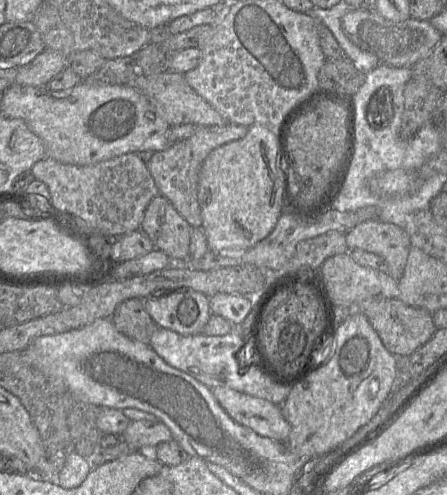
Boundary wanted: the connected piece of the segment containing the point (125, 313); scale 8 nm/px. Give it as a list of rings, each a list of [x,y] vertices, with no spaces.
[[[131,298],[119,304],[110,320],[126,337],[150,345],[150,338],[158,327],[144,308],[143,299]]]

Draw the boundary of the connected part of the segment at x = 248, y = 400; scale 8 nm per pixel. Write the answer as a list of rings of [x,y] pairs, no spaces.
[[[214,387],[211,390],[218,403],[235,422],[260,436],[286,445],[291,428],[281,405],[227,387]]]

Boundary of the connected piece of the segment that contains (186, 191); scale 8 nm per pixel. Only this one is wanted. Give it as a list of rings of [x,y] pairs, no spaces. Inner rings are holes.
[[[236,124],[199,128],[190,138],[179,141],[166,150],[154,152],[148,161],[147,167],[159,194],[166,197],[193,228],[202,227],[197,193],[199,172],[204,160],[216,148],[244,138],[248,131],[248,127]]]

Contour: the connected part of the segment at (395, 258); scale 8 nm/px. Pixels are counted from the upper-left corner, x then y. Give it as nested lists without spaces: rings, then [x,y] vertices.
[[[372,219],[358,224],[346,232],[351,249],[362,249],[382,256],[387,262],[387,272],[397,281],[403,275],[411,241],[400,226]]]

